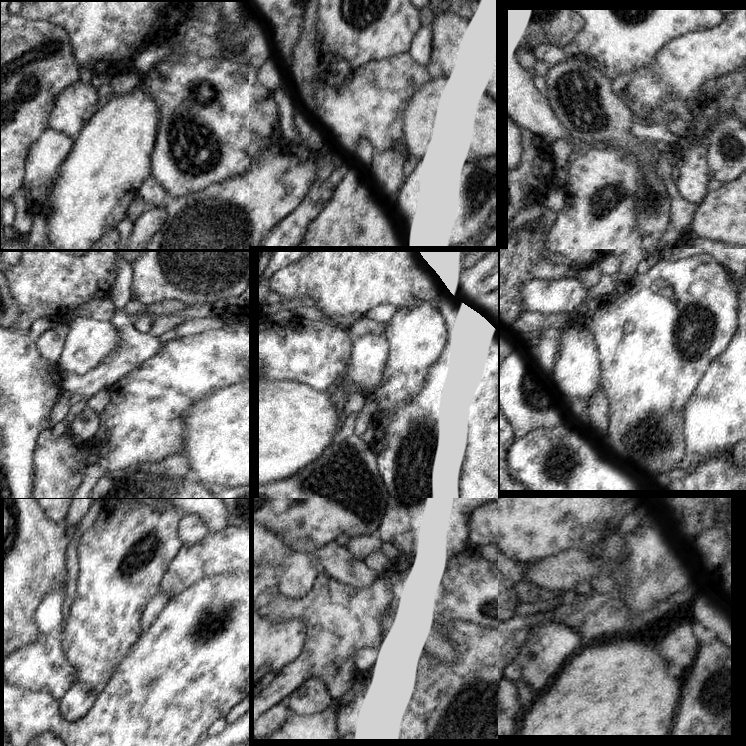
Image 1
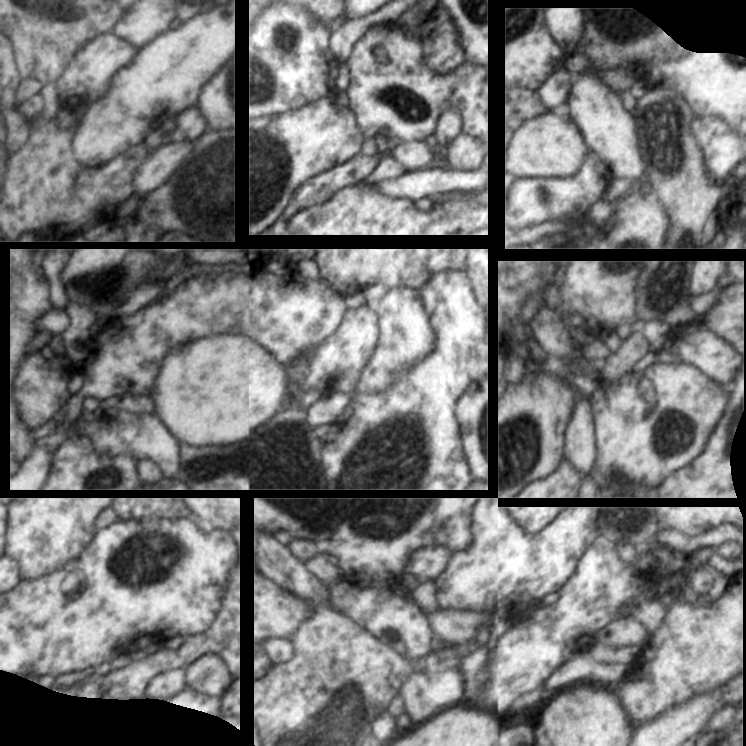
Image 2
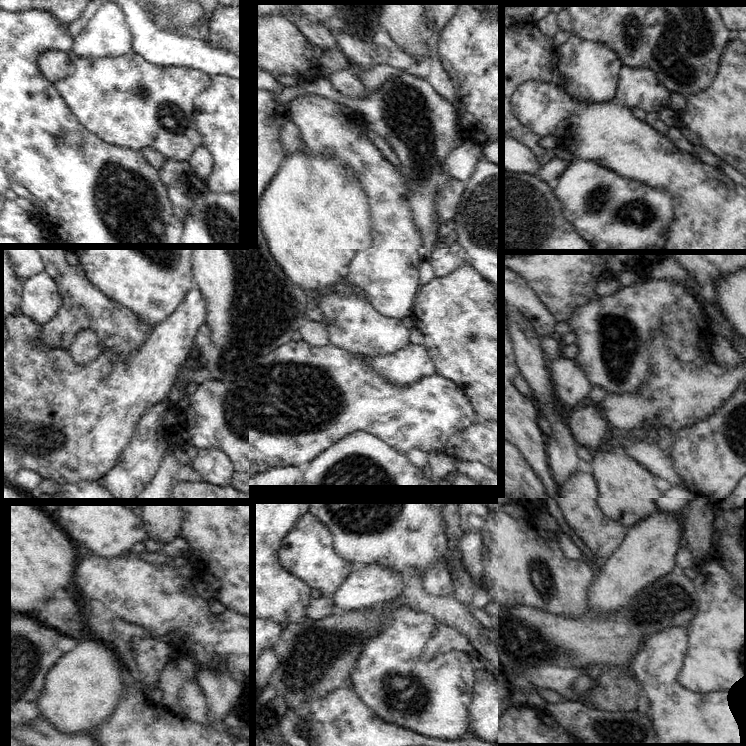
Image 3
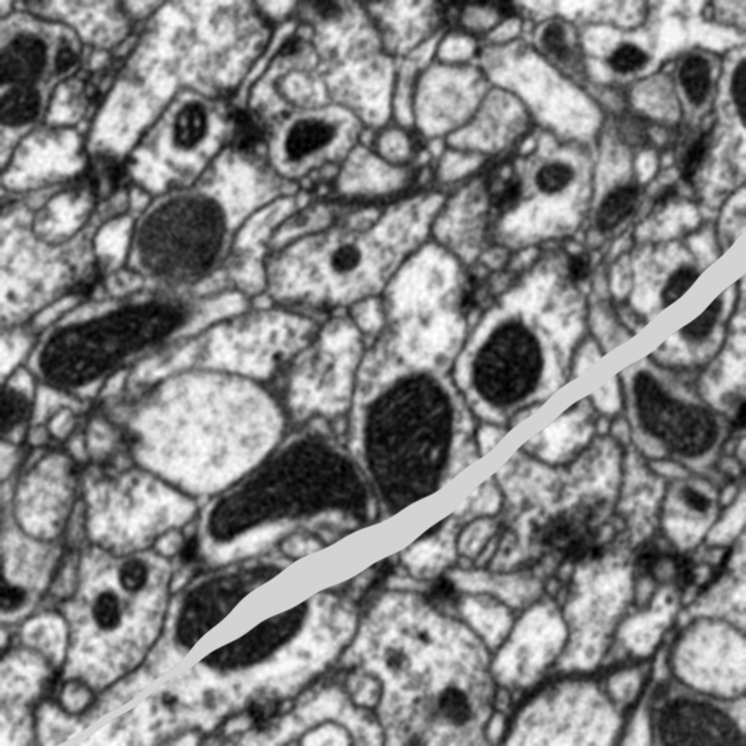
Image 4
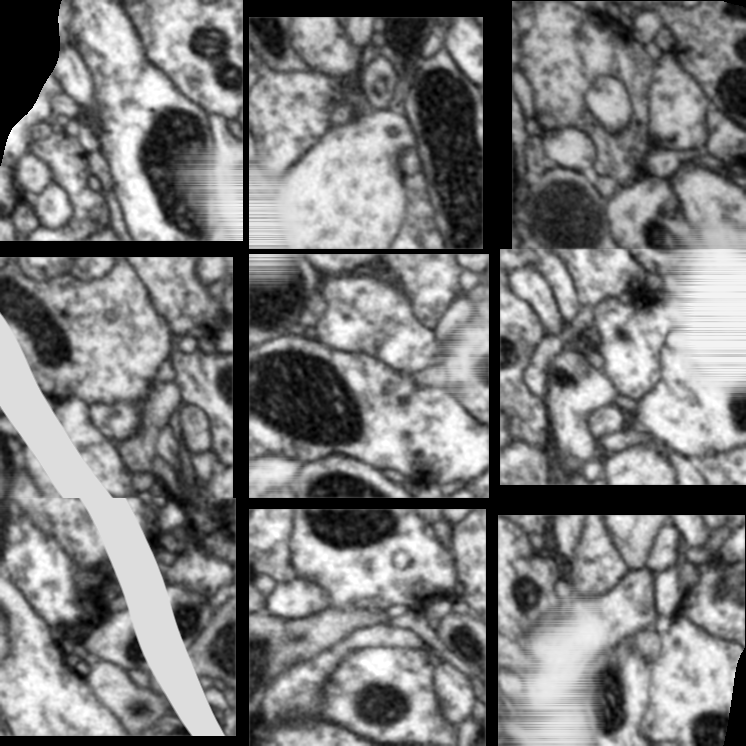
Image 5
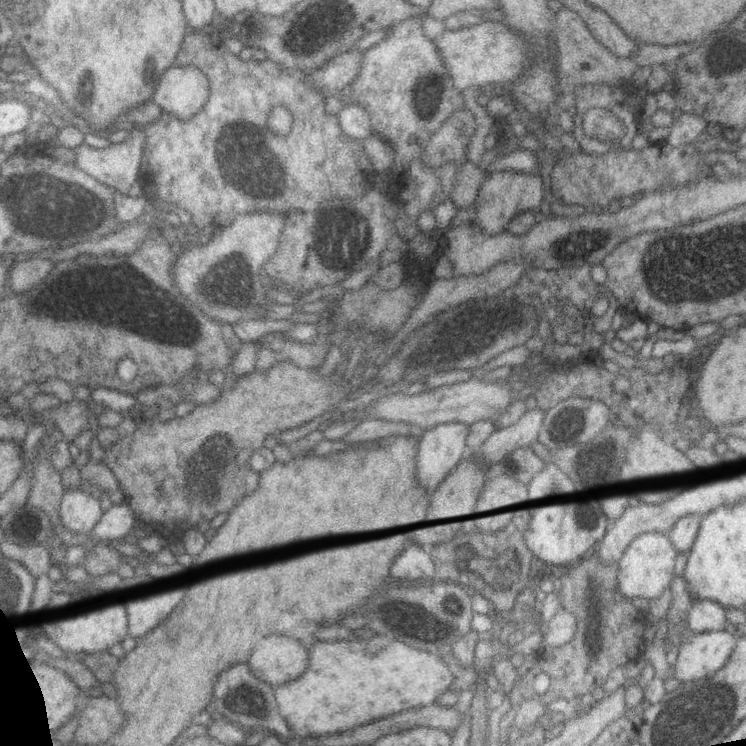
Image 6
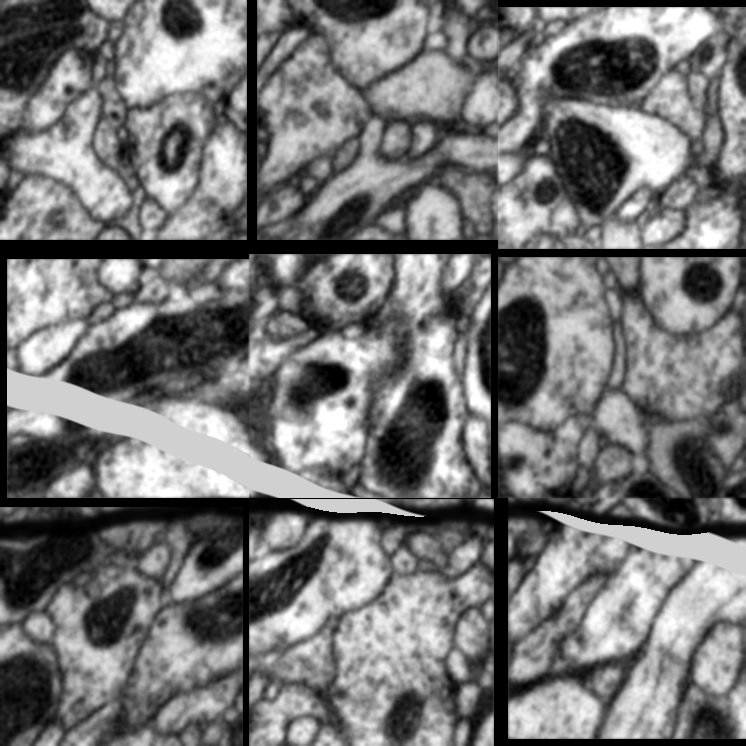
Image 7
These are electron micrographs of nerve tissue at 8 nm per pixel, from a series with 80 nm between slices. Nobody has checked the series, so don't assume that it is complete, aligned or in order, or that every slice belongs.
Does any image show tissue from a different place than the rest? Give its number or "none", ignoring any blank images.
6

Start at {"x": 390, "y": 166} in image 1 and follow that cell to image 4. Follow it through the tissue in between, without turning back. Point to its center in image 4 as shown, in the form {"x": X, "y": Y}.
{"x": 395, "y": 145}

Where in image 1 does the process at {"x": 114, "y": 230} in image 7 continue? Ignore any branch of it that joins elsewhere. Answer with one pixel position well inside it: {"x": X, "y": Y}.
{"x": 149, "y": 224}

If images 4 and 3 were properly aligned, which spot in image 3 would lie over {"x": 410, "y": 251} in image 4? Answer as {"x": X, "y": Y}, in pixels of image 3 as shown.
{"x": 476, "y": 395}

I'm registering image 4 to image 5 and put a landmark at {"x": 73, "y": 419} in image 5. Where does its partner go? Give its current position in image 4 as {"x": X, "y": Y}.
{"x": 503, "y": 664}

